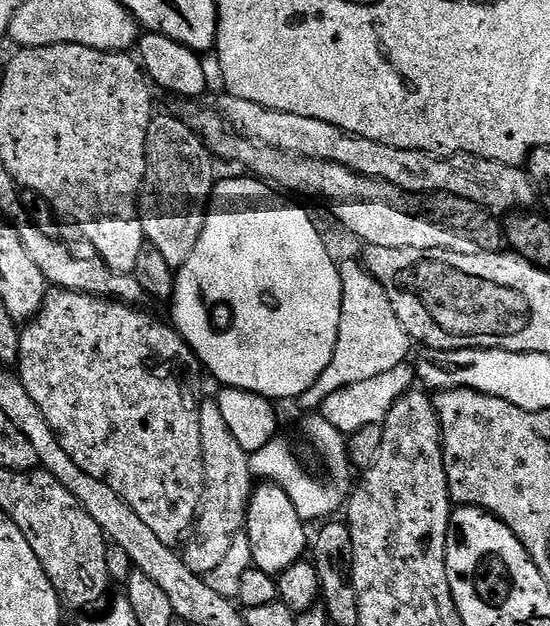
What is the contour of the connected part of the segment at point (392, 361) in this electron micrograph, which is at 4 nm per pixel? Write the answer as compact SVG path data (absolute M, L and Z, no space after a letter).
M341 261L339 268L342 276L342 320L338 324L338 344L334 348L334 356L330 356L330 364L326 364L326 372L322 372L322 376L318 376L318 380L314 380L312 387L298 400L298 406L308 410L304 412L319 411L332 393L390 372L410 358L410 339L398 316L394 316L394 304L390 304L390 296L386 296L363 261Z

